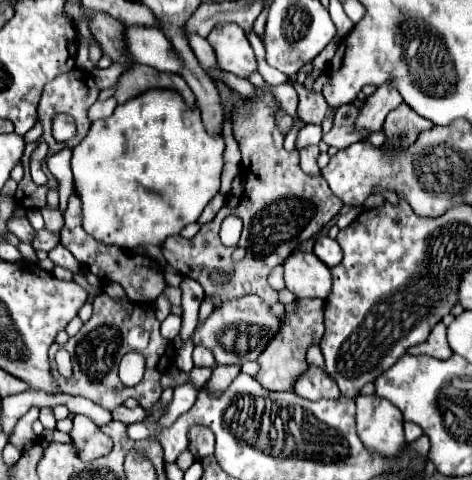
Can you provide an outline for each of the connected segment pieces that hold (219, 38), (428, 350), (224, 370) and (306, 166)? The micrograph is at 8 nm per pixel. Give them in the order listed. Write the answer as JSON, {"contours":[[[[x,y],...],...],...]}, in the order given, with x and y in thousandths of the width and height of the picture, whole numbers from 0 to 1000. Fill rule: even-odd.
{"contours":[[[[475,50],[458,54],[441,71],[441,88],[458,108],[462,138],[479,150],[500,154],[504,163],[530,163],[547,142],[538,104],[530,88],[521,83],[521,71],[508,54],[500,50]]],[[[928,671],[915,683],[907,708],[894,713],[894,717],[886,717],[886,721],[873,721],[864,729],[864,738],[907,738],[907,742],[928,746],[928,750],[949,750],[962,733],[949,721],[949,708],[945,708],[945,679],[936,671]]],[[[458,763],[436,804],[449,804],[449,813],[458,817],[479,813],[483,800],[504,783],[504,775],[508,775],[508,763]]],[[[653,304],[644,313],[636,313],[636,346],[648,363],[657,367],[674,367],[678,350],[674,350],[674,304]]]]}

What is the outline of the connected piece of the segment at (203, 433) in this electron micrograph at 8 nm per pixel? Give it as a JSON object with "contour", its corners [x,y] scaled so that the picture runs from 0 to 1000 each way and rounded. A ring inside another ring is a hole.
{"contour":[[[407,888],[403,896],[403,929],[398,938],[411,946],[415,958],[428,950],[453,946],[453,904],[436,888]]]}

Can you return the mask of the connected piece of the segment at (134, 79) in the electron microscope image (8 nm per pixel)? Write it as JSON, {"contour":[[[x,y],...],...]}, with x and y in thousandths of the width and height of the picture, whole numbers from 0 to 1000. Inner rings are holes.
{"contour":[[[284,133],[275,146],[267,146],[250,175],[246,175],[246,192],[242,204],[250,208],[250,217],[263,217],[267,208],[318,188],[318,183],[360,183],[373,188],[407,225],[419,225],[411,196],[403,192],[398,175],[390,171],[386,158],[373,154],[356,154],[356,150],[335,150],[331,142],[305,138],[305,133]]]}

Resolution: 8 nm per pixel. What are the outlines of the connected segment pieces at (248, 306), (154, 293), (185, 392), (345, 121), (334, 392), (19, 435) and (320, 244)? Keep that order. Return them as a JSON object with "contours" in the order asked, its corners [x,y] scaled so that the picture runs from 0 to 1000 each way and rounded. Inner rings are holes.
{"contours":[[[[525,613],[517,621],[492,621],[453,642],[449,654],[415,679],[403,708],[411,721],[441,725],[453,738],[458,758],[517,758],[521,750],[542,750],[547,738],[559,733],[593,679],[597,658],[576,654],[576,642],[568,633],[559,633],[538,613]]],[[[153,404],[148,417],[144,417],[144,433],[140,433],[140,442],[136,442],[140,467],[136,467],[131,483],[127,483],[127,504],[131,504],[131,513],[136,513],[140,521],[148,521],[153,533],[157,533],[169,550],[178,550],[186,567],[203,571],[212,583],[220,583],[220,588],[225,588],[225,583],[229,583],[229,588],[250,588],[250,592],[263,600],[267,617],[280,621],[280,629],[326,629],[326,625],[339,617],[339,608],[352,600],[347,571],[331,558],[331,550],[326,550],[318,538],[309,538],[309,533],[280,533],[280,529],[271,529],[271,525],[258,521],[258,517],[220,513],[220,508],[203,504],[199,496],[191,496],[191,492],[178,483],[178,475],[174,475],[169,438],[174,438],[169,413],[165,413],[161,404]]],[[[386,800],[386,804],[369,808],[369,829],[364,829],[364,838],[360,838],[360,846],[356,846],[356,858],[352,858],[352,867],[347,867],[343,875],[335,875],[335,879],[339,879],[343,888],[360,888],[381,863],[390,863],[394,854],[407,850],[407,842],[411,842],[411,833],[415,833],[415,821],[419,821],[419,813],[415,813],[407,800]]],[[[729,217],[712,225],[708,242],[708,263],[695,279],[686,279],[686,296],[708,308],[733,308],[737,300],[763,296],[763,279],[754,279],[754,238],[763,238],[763,225],[754,217]]],[[[657,763],[627,796],[623,817],[653,833],[678,833],[678,829],[716,829],[720,813],[712,796],[678,767]]],[[[68,846],[68,854],[59,854],[59,863],[51,863],[51,871],[42,871],[42,879],[34,883],[34,896],[25,896],[21,925],[30,925],[42,942],[64,938],[68,921],[76,921],[76,904],[68,900],[72,875],[81,875],[81,850],[76,846]]],[[[678,492],[665,508],[665,529],[691,550],[691,554],[712,554],[720,542],[725,542],[725,529],[720,529],[720,508],[695,492]]]]}

